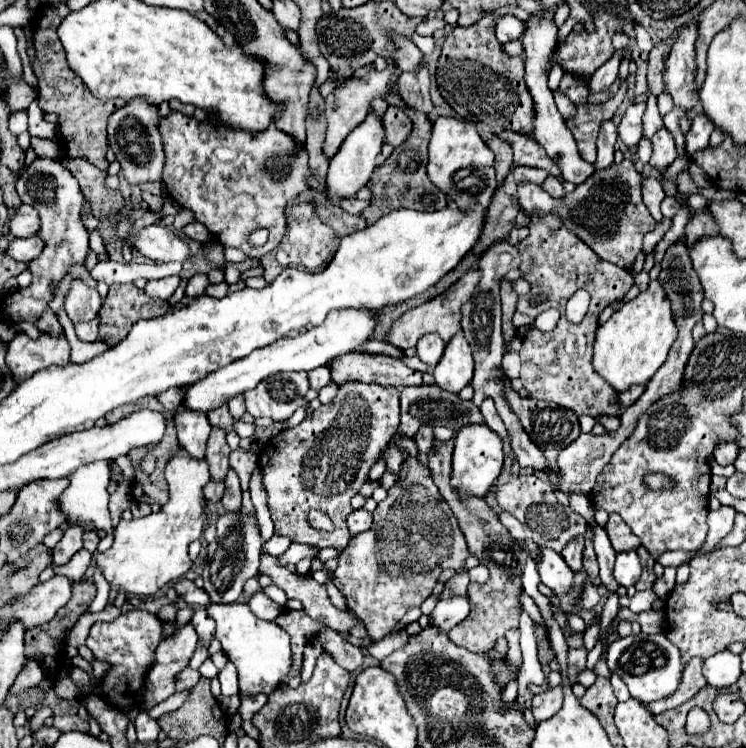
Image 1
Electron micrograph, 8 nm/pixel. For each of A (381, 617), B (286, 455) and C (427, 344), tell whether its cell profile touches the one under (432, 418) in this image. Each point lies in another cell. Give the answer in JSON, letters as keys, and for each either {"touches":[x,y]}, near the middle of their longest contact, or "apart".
{"A":{"touches":[404,437]},"B":{"touches":[399,412]},"C":"apart"}

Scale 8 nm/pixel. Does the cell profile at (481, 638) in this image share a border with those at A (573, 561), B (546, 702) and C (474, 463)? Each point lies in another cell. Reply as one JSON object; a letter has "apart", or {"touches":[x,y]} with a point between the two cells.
{"A":"apart","B":"apart","C":{"touches":[450,477]}}

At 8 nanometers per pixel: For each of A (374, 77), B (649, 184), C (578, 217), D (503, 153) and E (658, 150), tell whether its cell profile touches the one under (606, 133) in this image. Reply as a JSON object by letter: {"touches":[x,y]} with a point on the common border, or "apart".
{"A":"apart","B":"apart","C":{"touches":[604,168]},"D":"apart","E":"apart"}

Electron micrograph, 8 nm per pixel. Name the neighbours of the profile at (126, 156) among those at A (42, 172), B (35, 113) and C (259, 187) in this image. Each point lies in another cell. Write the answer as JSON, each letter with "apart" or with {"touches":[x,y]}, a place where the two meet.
{"A":"apart","B":"apart","C":{"touches":[162,148]}}

